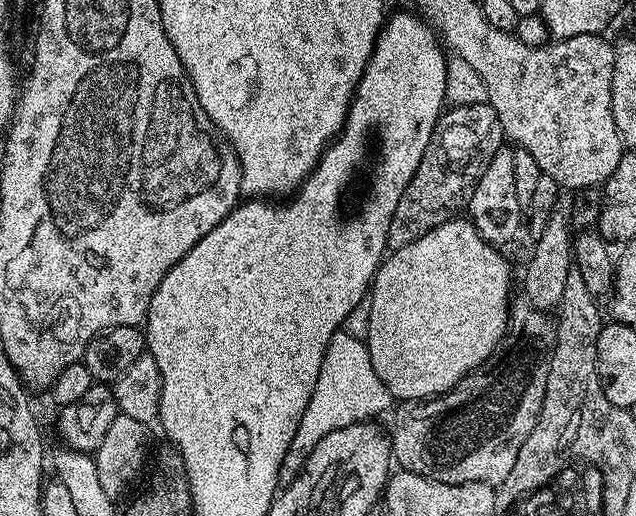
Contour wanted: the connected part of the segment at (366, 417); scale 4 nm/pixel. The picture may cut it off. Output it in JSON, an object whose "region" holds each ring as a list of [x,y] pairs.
{"region":[[[338,331],[329,340],[329,346],[323,355],[323,367],[319,367],[319,383],[315,383],[311,403],[307,403],[307,411],[303,411],[299,431],[295,435],[293,444],[289,446],[288,455],[285,456],[286,470],[300,470],[305,464],[305,458],[309,456],[309,450],[316,447],[319,439],[331,435],[331,431],[339,431],[343,427],[377,419],[373,417],[379,416],[385,408],[386,410],[390,408],[389,392],[383,379],[375,375],[368,344],[362,338],[360,341],[359,338],[345,332]]]}

